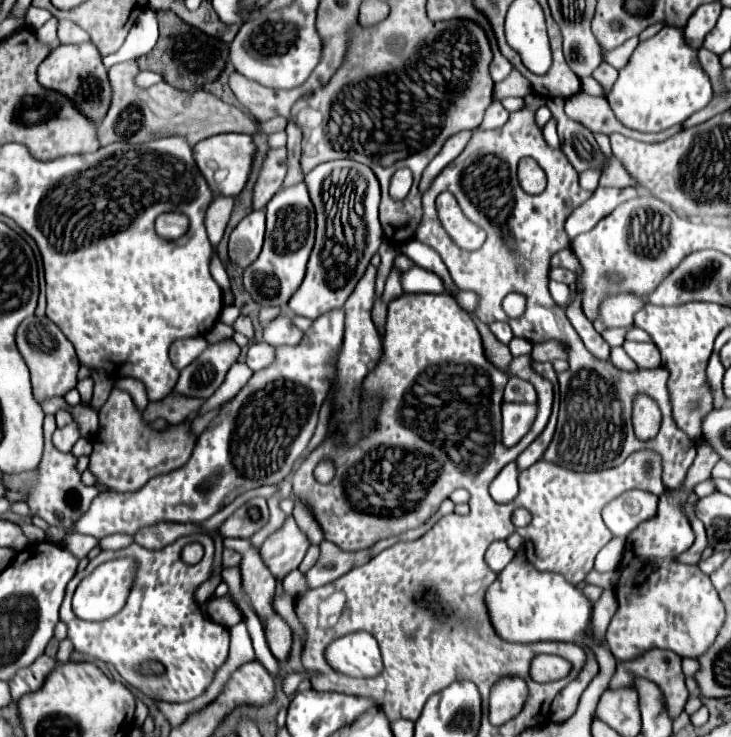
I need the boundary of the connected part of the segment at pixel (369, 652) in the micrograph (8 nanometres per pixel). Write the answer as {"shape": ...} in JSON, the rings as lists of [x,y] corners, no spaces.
{"shape":[[[358,631],[336,639],[326,647],[326,661],[332,669],[350,677],[370,677],[382,671],[382,657],[376,639]]]}

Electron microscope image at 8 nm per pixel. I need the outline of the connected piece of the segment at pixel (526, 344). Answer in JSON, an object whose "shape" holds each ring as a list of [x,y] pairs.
{"shape":[[[514,337],[514,339],[508,343],[508,347],[510,347],[510,351],[512,351],[512,355],[514,355],[514,357],[532,353],[532,343],[530,343],[530,341],[526,341],[526,339],[520,339],[520,337]]]}

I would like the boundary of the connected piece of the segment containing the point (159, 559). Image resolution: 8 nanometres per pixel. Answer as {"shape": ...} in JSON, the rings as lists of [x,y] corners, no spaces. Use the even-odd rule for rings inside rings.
{"shape":[[[188,535],[180,537],[172,545],[160,551],[148,551],[136,543],[120,551],[104,551],[96,559],[88,563],[88,567],[74,575],[74,579],[66,587],[66,597],[60,607],[60,619],[68,625],[68,639],[74,643],[76,651],[102,659],[116,667],[116,671],[136,689],[146,693],[156,701],[180,703],[190,701],[206,691],[216,669],[228,657],[230,633],[226,627],[204,619],[200,607],[194,601],[194,589],[204,583],[212,573],[214,559],[214,543],[208,535]],[[198,541],[204,547],[204,557],[196,565],[186,565],[180,559],[182,547]],[[118,557],[134,557],[136,559],[136,575],[132,583],[132,591],[124,609],[116,617],[104,621],[82,621],[72,611],[72,595],[78,583],[90,575],[100,563],[118,559]],[[146,661],[160,661],[166,667],[166,673],[160,675],[144,675],[138,671],[138,665]]]}

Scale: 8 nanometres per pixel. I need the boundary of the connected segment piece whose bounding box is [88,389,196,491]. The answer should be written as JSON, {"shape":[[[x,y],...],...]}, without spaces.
{"shape":[[[112,389],[98,415],[100,427],[94,435],[88,469],[96,481],[106,485],[110,491],[138,491],[148,479],[182,467],[192,455],[196,437],[186,421],[156,431],[142,419],[142,413],[136,409],[130,395],[120,395],[120,389]]]}

